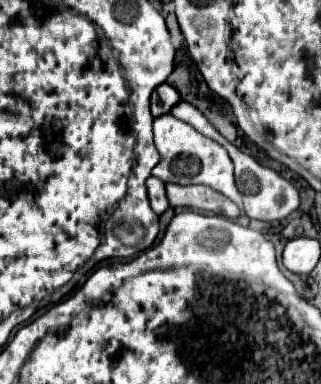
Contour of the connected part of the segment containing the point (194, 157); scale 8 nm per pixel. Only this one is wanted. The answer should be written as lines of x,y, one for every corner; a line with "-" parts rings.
170,113
164,117
154,119
154,141
156,149
162,157
162,161
156,165
152,175
166,183
178,183
178,185
206,185
212,187
218,193
224,193
228,199
232,199
242,209
242,195
238,193
234,185
234,167
232,159
228,157
226,149
212,139
204,137
192,125
178,121

